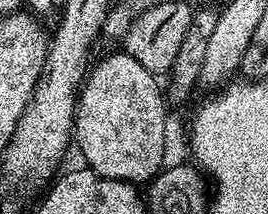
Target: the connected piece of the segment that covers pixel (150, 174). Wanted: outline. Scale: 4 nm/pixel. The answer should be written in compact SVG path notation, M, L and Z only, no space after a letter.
M118 53L119 55L107 56L97 67L92 66L89 74L77 96L77 106L75 108L75 129L73 132L74 142L79 143L79 151L83 154L83 159L90 170L95 171L101 177L106 179L124 179L126 183L134 183L136 185L146 185L163 170L165 160L163 154L167 151L167 107L164 92L159 91L160 80L149 73L149 69L145 69L145 65L140 65L137 61L133 61L133 57L126 53Z

